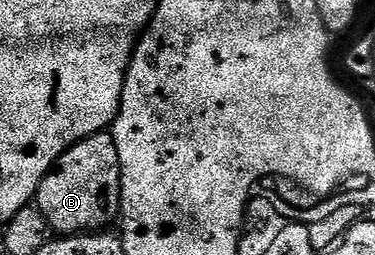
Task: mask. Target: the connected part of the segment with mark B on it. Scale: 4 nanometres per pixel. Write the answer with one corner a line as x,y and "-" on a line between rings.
113,132
97,133
76,143
44,175
36,194
36,207
58,235
97,233
120,213
120,159

